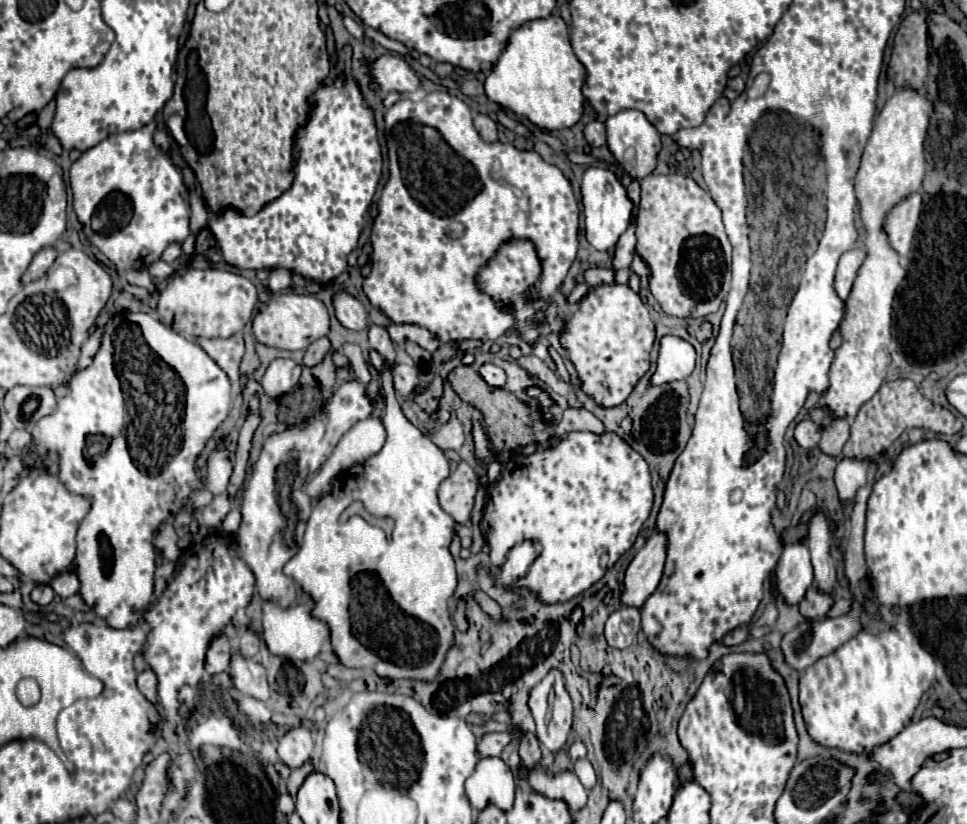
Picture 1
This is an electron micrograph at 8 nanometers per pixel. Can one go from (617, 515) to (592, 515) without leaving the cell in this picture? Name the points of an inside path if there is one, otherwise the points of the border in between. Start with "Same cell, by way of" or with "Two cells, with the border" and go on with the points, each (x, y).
Same cell, by way of (604, 506)

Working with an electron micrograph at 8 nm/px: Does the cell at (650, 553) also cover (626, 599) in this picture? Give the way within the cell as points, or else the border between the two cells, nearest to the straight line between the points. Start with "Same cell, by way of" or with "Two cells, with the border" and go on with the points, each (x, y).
Same cell, by way of (644, 568)

